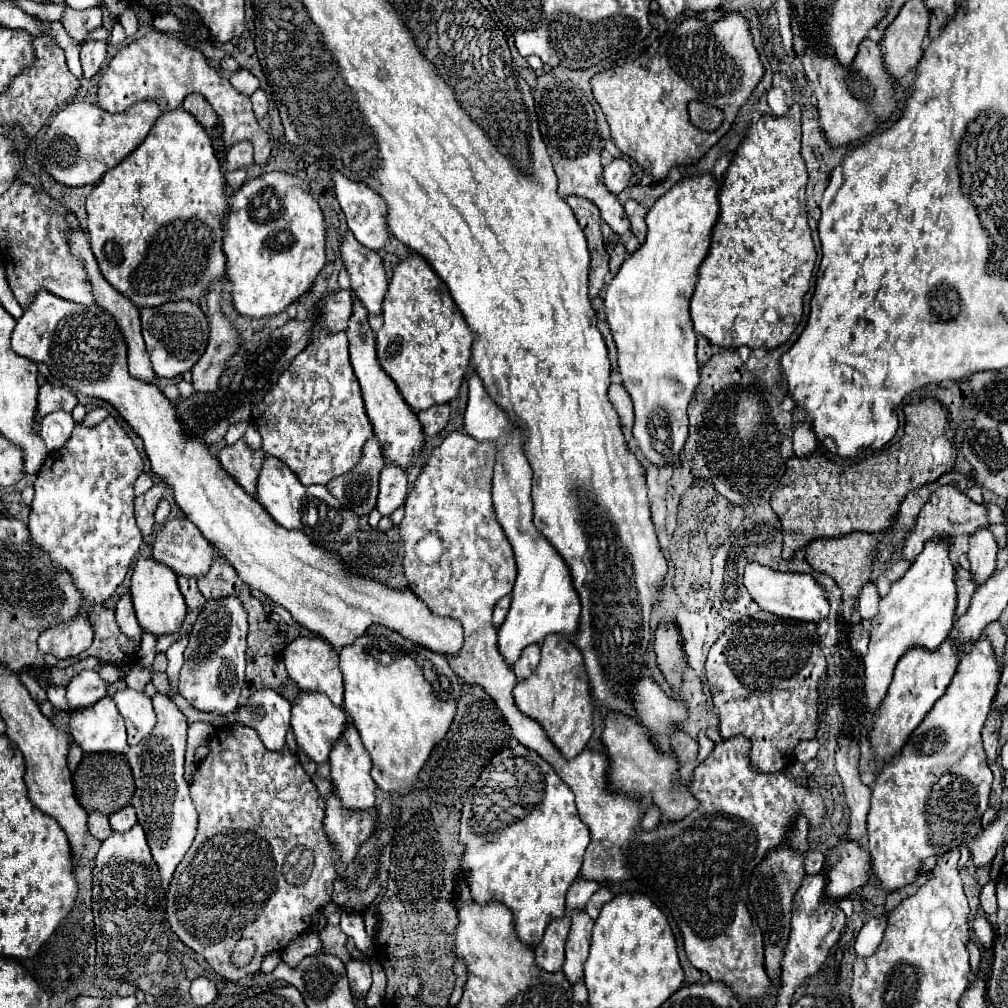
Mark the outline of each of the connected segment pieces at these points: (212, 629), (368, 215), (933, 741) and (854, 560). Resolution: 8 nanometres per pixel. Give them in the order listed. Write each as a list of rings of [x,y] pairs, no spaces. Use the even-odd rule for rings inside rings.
[[[226,596],[208,600],[202,608],[202,616],[194,624],[188,648],[184,652],[184,666],[180,672],[180,694],[202,712],[228,714],[238,706],[240,688],[244,684],[246,668],[246,634],[248,614],[238,602],[238,596]]]
[[[330,170],[334,186],[336,186],[336,198],[340,202],[340,208],[346,216],[348,228],[350,232],[356,236],[356,240],[360,244],[364,244],[370,250],[380,250],[386,246],[386,242],[390,240],[390,230],[386,226],[386,202],[366,184],[362,182],[352,182],[348,180],[344,174],[338,174],[336,170]]]
[[[980,638],[962,656],[956,674],[946,692],[936,700],[934,708],[926,714],[922,724],[912,732],[910,740],[902,748],[902,754],[894,758],[872,784],[872,806],[868,812],[868,852],[872,858],[874,876],[882,890],[898,890],[912,884],[918,876],[918,866],[930,854],[944,854],[962,846],[974,836],[982,824],[982,814],[988,808],[992,772],[986,764],[982,748],[982,728],[990,712],[996,686],[1000,682],[998,660],[988,638]]]
[[[852,532],[840,538],[818,538],[806,546],[808,564],[814,570],[832,576],[842,588],[842,614],[848,622],[858,622],[858,592],[870,580],[870,574],[874,570],[874,548],[876,540],[868,532]]]

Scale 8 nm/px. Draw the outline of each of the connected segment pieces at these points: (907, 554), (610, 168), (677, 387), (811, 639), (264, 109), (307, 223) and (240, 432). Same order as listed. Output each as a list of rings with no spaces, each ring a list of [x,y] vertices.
[[[950,484],[940,486],[934,494],[930,494],[928,502],[920,510],[916,528],[904,542],[904,558],[912,562],[916,558],[916,554],[924,550],[924,544],[930,538],[938,536],[938,534],[950,534],[950,538],[962,536],[962,534],[970,536],[970,534],[974,534],[974,530],[980,530],[982,526],[988,526],[988,508],[986,508],[986,504],[972,504],[972,500],[968,496],[964,496],[958,488],[954,488]]]
[[[624,158],[612,160],[608,166],[604,166],[604,184],[614,194],[620,194],[624,188],[628,188],[632,184],[632,176],[632,166]]]
[[[710,172],[688,176],[674,184],[668,194],[658,198],[646,214],[646,242],[630,254],[620,266],[604,294],[606,322],[618,346],[618,370],[624,378],[624,388],[634,402],[634,438],[638,450],[656,466],[672,462],[682,454],[688,438],[688,402],[694,398],[700,374],[696,362],[696,332],[690,320],[690,298],[698,282],[698,268],[708,256],[710,232],[720,214],[718,202],[720,182]]]
[[[758,612],[726,628],[712,644],[706,660],[706,680],[710,684],[714,706],[720,712],[720,734],[724,740],[744,736],[752,742],[750,762],[760,772],[778,772],[794,762],[794,748],[802,740],[816,738],[818,682],[826,674],[826,658],[820,650],[816,624],[780,618],[770,612]]]
[[[256,90],[252,96],[252,108],[254,108],[254,114],[256,114],[256,118],[260,120],[260,118],[264,118],[266,114],[268,114],[268,98],[266,98],[266,94],[264,94],[264,90]]]
[[[268,172],[254,180],[246,180],[230,198],[222,236],[226,256],[226,278],[232,284],[232,304],[238,314],[248,318],[276,316],[298,300],[314,282],[316,274],[326,264],[324,254],[326,224],[318,202],[314,202],[306,182],[286,172]]]
[[[240,422],[238,426],[230,426],[230,430],[226,432],[226,444],[234,444],[234,442],[238,442],[244,434],[246,434],[246,430],[248,430],[248,426],[250,426],[250,422]]]

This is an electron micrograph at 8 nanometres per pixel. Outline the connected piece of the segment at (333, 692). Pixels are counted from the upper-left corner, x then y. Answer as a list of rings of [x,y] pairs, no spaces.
[[[300,636],[300,638],[292,640],[284,648],[284,664],[286,664],[288,676],[298,684],[298,688],[308,690],[308,692],[324,692],[334,704],[342,706],[344,682],[342,682],[342,674],[338,668],[338,654],[326,640],[308,638],[308,636]]]

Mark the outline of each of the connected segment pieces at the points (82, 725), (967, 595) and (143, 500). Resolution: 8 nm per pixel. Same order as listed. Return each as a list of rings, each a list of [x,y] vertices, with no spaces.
[[[110,696],[86,710],[72,710],[70,734],[84,752],[126,752],[128,748],[124,718]]]
[[[956,566],[956,590],[958,590],[958,604],[956,604],[956,616],[962,616],[970,604],[972,594],[976,592],[976,584],[972,582],[972,576],[968,570]]]
[[[158,482],[156,486],[152,486],[142,496],[136,496],[136,500],[134,500],[136,522],[138,522],[138,528],[142,530],[144,536],[152,534],[152,530],[154,530],[154,512],[156,512],[156,506],[158,506],[166,488],[168,486],[164,482]]]

